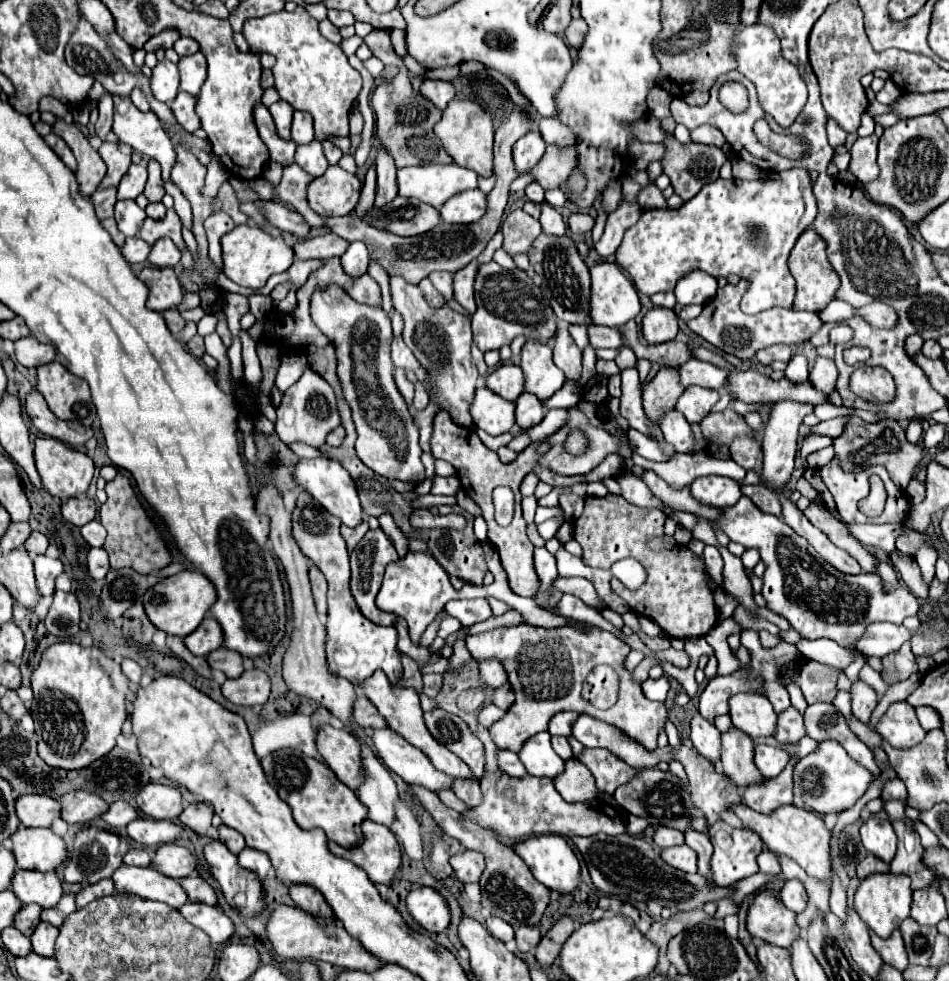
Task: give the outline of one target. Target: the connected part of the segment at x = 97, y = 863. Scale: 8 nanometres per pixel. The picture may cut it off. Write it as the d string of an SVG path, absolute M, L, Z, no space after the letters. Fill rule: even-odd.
M83 827L73 841L73 851L69 853L69 861L63 865L63 879L67 883L79 883L79 885L93 885L101 879L107 879L113 875L113 871L123 863L123 853L129 849L129 843L121 839L115 833L97 829L97 827Z

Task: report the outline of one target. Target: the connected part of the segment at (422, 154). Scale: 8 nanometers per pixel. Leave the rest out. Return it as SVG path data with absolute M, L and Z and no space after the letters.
M399 71L393 81L381 83L373 91L371 103L377 117L377 137L381 139L381 145L387 149L399 169L409 165L453 163L451 155L447 155L443 143L433 131L435 123L441 119L441 111L411 87L407 71Z

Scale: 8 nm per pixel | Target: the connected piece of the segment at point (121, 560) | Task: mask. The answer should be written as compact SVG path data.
M119 473L113 481L107 483L107 501L99 509L99 519L101 525L107 529L107 541L105 541L105 551L109 553L111 559L111 569L119 571L123 567L135 569L137 573L151 573L167 567L171 563L171 555L165 549L165 541L161 539L157 527L141 507L129 479Z

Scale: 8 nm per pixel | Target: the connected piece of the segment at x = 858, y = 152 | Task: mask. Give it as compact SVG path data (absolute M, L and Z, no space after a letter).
M869 135L869 137L859 137L853 147L851 147L851 163L849 163L849 171L861 181L861 183L869 183L871 179L875 179L879 175L879 167L877 167L877 135Z

